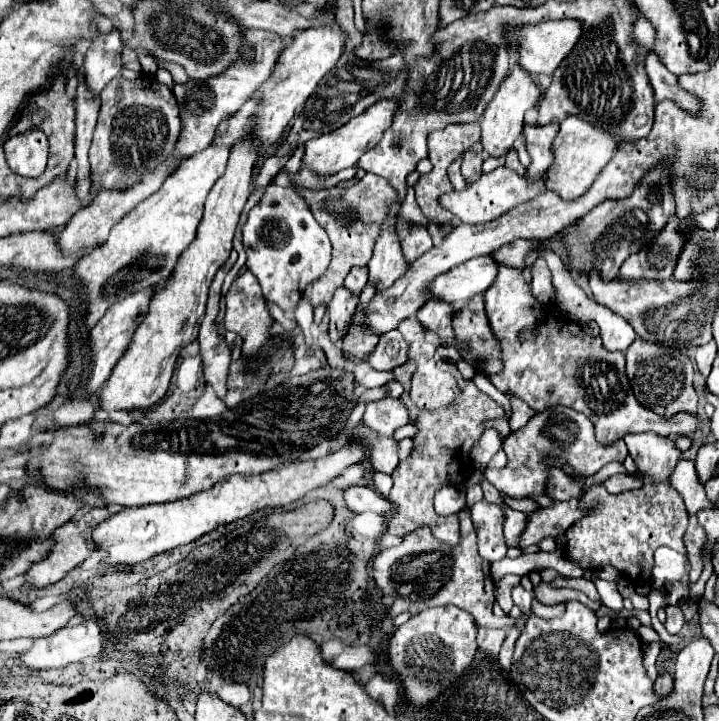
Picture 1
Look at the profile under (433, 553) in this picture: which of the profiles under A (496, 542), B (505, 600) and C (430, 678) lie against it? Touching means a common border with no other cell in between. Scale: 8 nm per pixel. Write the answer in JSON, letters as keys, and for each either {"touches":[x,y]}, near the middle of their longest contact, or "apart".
{"A":{"touches":[476,538]},"B":{"touches":[494,591]},"C":{"touches":[454,605]}}

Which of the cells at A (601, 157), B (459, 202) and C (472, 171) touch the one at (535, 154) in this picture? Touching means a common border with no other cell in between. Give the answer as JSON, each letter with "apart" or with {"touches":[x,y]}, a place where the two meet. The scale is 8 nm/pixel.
{"A":{"touches":[550,149]},"B":{"touches":[535,179]},"C":"apart"}

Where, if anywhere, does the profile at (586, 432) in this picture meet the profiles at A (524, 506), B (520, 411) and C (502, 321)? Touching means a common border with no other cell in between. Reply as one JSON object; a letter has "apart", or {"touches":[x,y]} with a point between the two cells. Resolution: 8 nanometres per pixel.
{"A":{"touches":[513,497]},"B":{"touches":[525,425]},"C":{"touches":[587,418]}}

